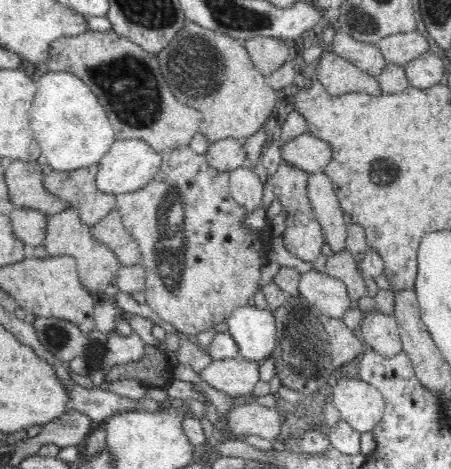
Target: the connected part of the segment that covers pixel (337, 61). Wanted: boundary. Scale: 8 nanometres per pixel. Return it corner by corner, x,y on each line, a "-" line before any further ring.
326,52
320,56
315,73
324,89
334,97
352,92
370,96
383,94
377,77
368,75
354,63
334,52

